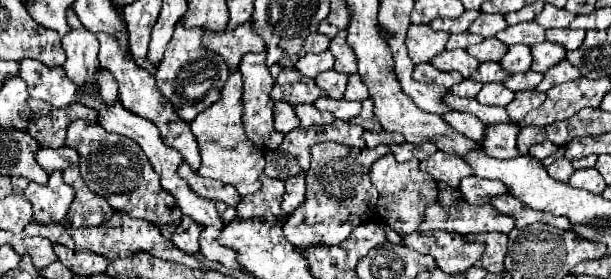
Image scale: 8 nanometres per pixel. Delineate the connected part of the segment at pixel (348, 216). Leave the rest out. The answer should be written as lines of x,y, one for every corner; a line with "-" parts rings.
321,142
315,144
315,148
311,148
311,168
305,174
305,184
307,184
307,200
303,206
299,206
295,210
295,214
291,214
285,224
283,224
283,234
285,238
293,244
317,244
323,242
327,246
335,246
341,244
353,228
357,228
359,224
371,220
375,216
375,208
377,208
377,188
371,184
369,178
369,170
371,164
375,160
379,160
381,156
389,154
389,146
377,146
377,148
351,148
351,146
343,146
343,144
335,144
335,142

